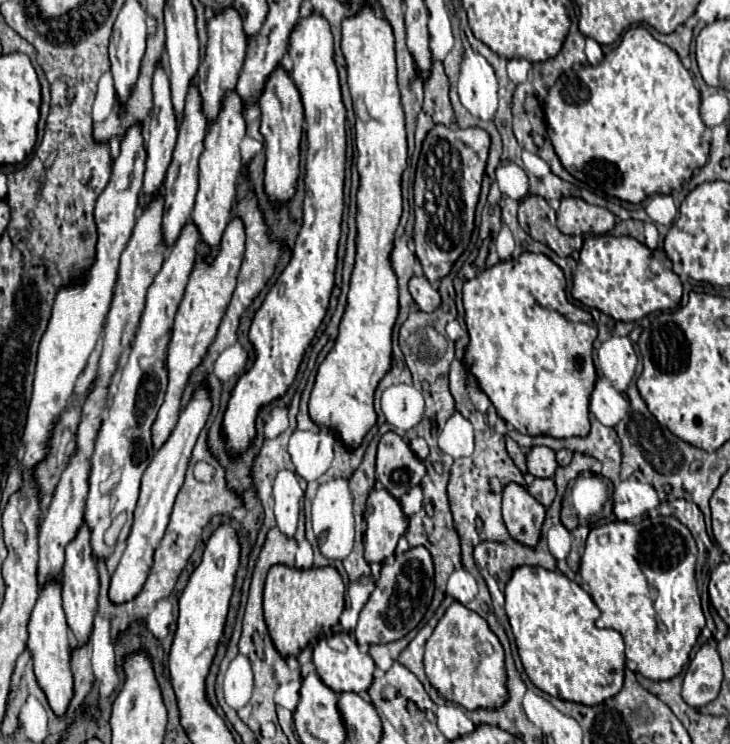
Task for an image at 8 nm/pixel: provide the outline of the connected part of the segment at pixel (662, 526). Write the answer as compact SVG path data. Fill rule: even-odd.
M658 516L656 522L652 518L644 518L640 524L610 522L590 530L586 540L582 562L574 581L592 596L600 610L596 626L618 630L626 644L626 658L632 660L638 672L650 680L658 682L678 676L690 660L690 652L698 640L698 634L706 626L694 578L697 553L690 530L676 518L666 516Z

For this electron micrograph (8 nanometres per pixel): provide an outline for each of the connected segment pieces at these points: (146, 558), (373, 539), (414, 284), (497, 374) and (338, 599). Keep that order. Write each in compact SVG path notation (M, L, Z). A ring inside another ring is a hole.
M204 388L196 390L192 400L180 412L178 424L172 430L170 438L156 452L154 460L150 462L150 466L146 468L146 472L142 476L142 488L140 488L138 506L136 506L136 512L134 512L134 524L132 524L132 530L130 530L130 536L128 536L128 546L126 546L126 550L122 554L122 560L116 568L116 572L112 574L112 582L110 582L110 600L116 602L116 604L132 600L142 590L142 586L146 582L146 576L148 576L150 566L152 566L154 548L160 544L160 540L164 536L164 530L168 526L168 518L170 518L170 512L172 512L174 498L176 498L176 494L178 494L178 490L184 482L184 472L186 472L186 464L190 460L192 446L194 446L200 430L206 424L210 408L212 408L212 404L210 404L208 392Z
M376 486L366 504L366 532L364 532L364 558L372 562L384 562L394 554L398 538L408 528L408 518L402 512L400 502L382 486Z
M414 276L410 280L410 294L422 312L432 312L440 306L440 294L432 288L426 276Z
M524 252L518 260L498 262L464 284L464 310L470 334L464 366L490 398L498 416L524 436L588 436L588 404L596 384L592 342L598 330L590 312L568 302L562 270L548 256L532 252Z
M286 564L270 568L264 588L264 618L274 640L274 646L282 656L298 656L298 652L312 640L322 636L334 624L344 610L346 586L334 566L300 570Z

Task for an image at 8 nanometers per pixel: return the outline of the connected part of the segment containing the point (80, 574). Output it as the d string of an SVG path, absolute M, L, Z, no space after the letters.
M84 522L78 530L78 536L66 546L66 562L62 570L62 600L64 600L64 612L70 630L74 632L78 644L88 642L92 634L92 622L98 606L98 570L96 570L96 558L90 548L90 528Z

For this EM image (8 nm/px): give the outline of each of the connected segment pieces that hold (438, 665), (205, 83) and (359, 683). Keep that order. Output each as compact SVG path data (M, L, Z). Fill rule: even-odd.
M452 602L426 642L424 666L428 680L438 692L466 710L498 708L506 700L504 650L486 620L460 602Z
M234 8L222 10L220 14L216 14L210 22L208 22L208 46L206 46L206 56L200 62L198 68L198 76L196 76L196 84L198 84L198 92L202 98L202 110L210 120L214 120L214 116L218 116L218 108L222 108L222 92L234 90L236 88L236 80L240 76L244 58L246 58L246 36L242 30L242 18Z
M335 633L326 640L324 638L318 640L318 644L314 646L314 654L312 654L316 674L320 676L320 680L334 692L356 692L358 694L358 692L368 690L368 686L372 684L372 678L374 678L372 676L374 660L370 658L370 654L362 654L356 640L351 638L348 633ZM326 640L328 644L326 644Z

